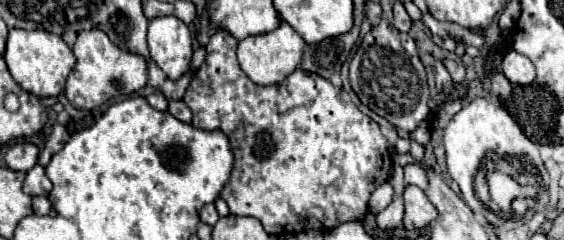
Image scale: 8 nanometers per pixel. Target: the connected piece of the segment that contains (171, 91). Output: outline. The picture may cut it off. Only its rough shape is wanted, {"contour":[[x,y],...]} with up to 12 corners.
{"contour":[[192,75],[166,79],[160,91],[168,101],[182,99]]}

